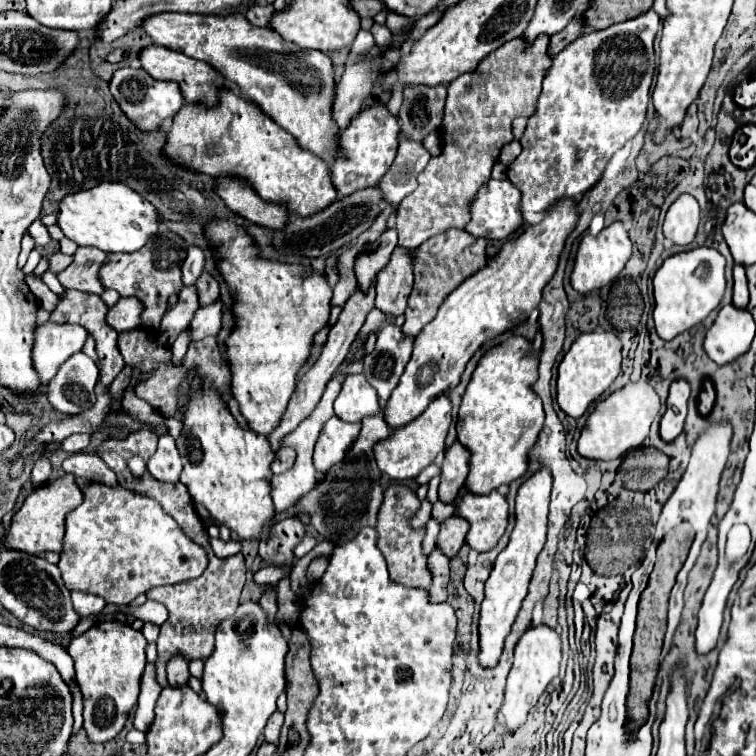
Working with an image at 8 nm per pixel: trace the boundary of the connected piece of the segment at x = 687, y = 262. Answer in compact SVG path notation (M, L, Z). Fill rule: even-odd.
M695 248L689 252L675 254L663 262L663 266L653 276L653 294L655 294L653 320L655 320L655 330L659 338L673 340L681 332L693 328L695 324L707 318L707 314L723 298L723 292L725 292L723 272L725 272L725 258L713 248ZM701 262L707 262L711 266L711 272L707 278L699 278L695 274Z

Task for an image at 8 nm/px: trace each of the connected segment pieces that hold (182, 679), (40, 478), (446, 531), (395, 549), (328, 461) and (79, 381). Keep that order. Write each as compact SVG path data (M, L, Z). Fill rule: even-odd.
M173 656L173 660L169 660L167 664L167 678L171 686L185 686L189 680L189 660L185 660L185 656Z
M41 456L39 460L35 460L33 470L31 470L31 484L33 484L33 486L39 486L39 484L49 482L51 470L53 470L53 468L51 468L50 461L47 460L45 456Z
M457 516L447 518L441 524L441 532L437 536L437 548L441 548L441 552L447 558L453 558L459 552L459 548L463 546L467 530L469 530L469 524L463 518L457 518Z
M393 484L385 490L385 498L379 510L377 520L377 532L379 540L377 546L383 552L389 568L389 576L393 582L407 586L407 588L429 588L431 586L431 574L427 570L427 556L421 554L421 542L425 536L425 530L413 530L409 526L409 518L417 512L419 500L413 490L401 484Z
M337 416L329 418L315 444L315 454L313 454L315 468L319 472L327 472L333 464L343 460L347 450L357 440L359 430L361 430L361 424L349 424L339 420Z
M83 352L65 360L47 384L47 398L55 410L75 416L95 402L95 384L99 380L97 364Z

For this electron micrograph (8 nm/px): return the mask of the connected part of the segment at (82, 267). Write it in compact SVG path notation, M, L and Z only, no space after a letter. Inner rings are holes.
M77 248L73 262L65 268L65 272L57 275L58 280L67 289L81 290L87 294L103 294L103 284L99 282L99 268L105 262L107 252L99 248Z

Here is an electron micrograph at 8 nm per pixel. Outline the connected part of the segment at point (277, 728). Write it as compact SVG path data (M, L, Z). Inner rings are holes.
M273 712L273 716L269 718L269 722L267 722L265 730L263 730L265 740L277 744L277 740L279 740L279 732L281 732L281 726L283 726L283 714L281 714L281 712Z

